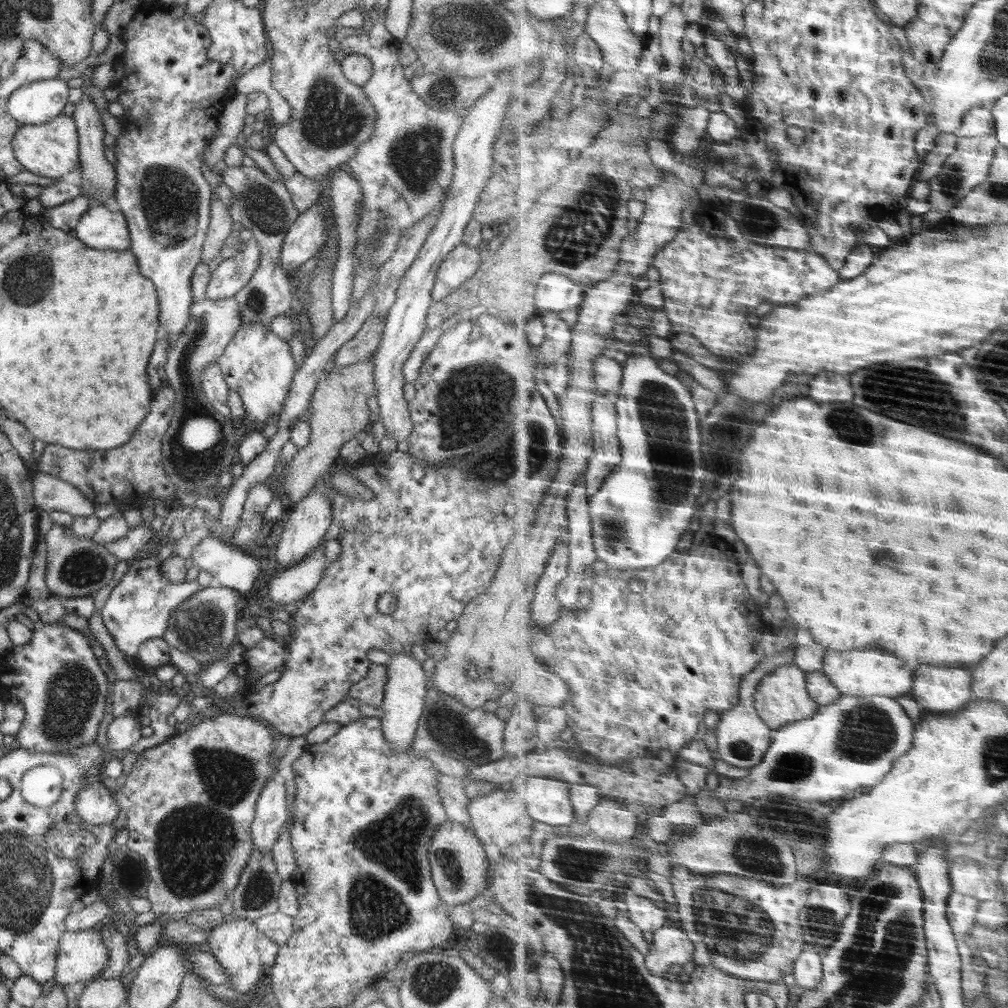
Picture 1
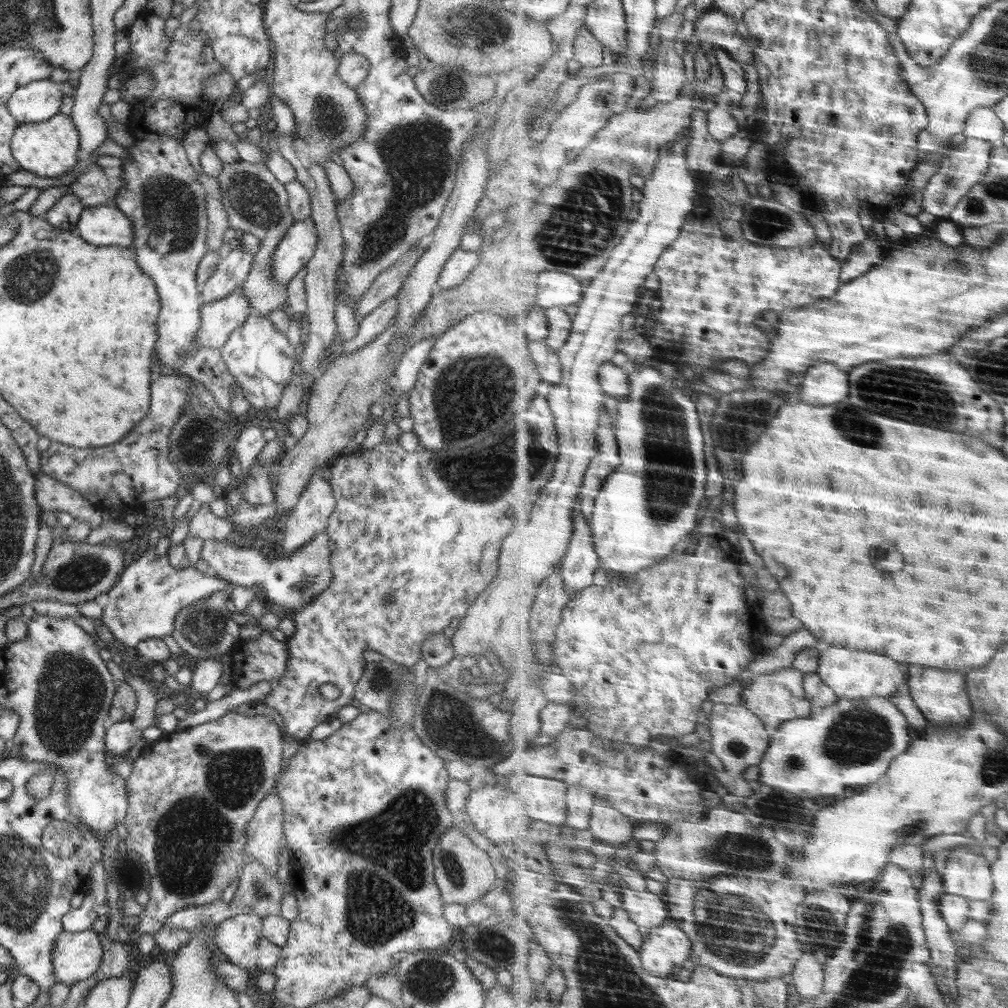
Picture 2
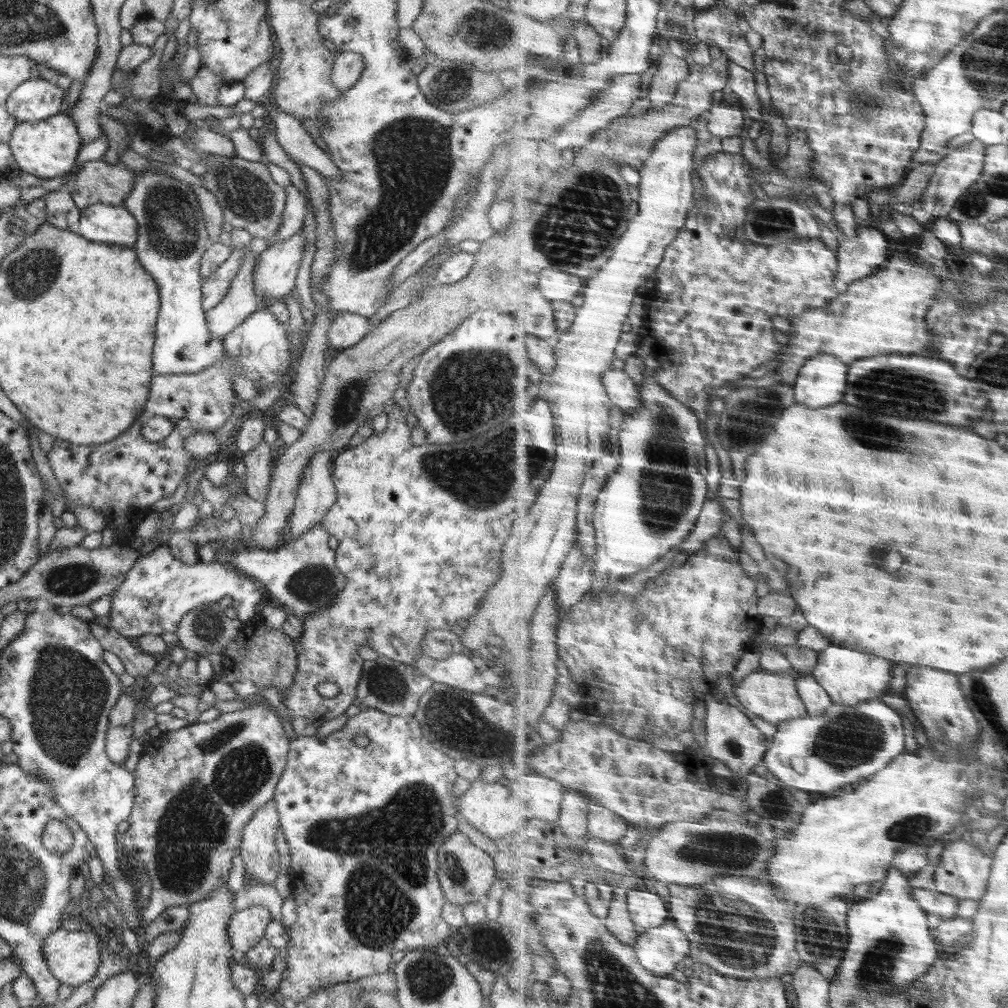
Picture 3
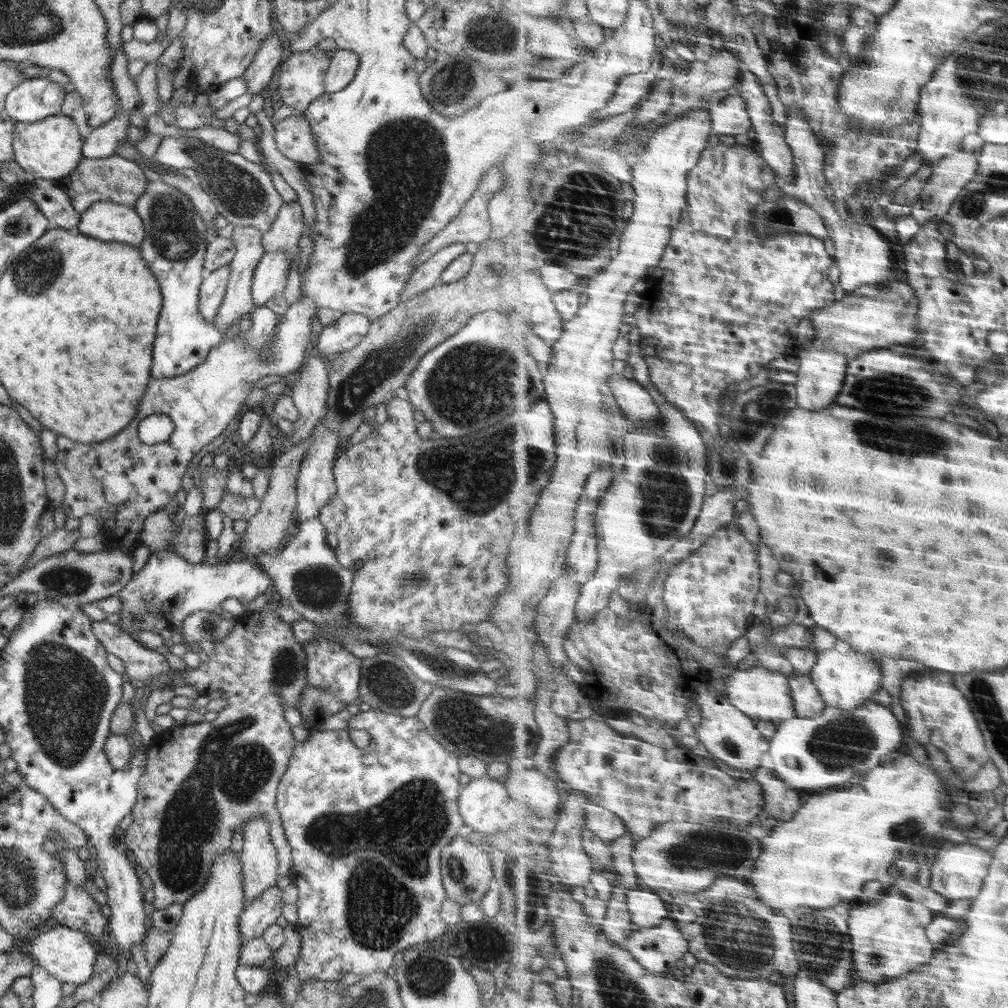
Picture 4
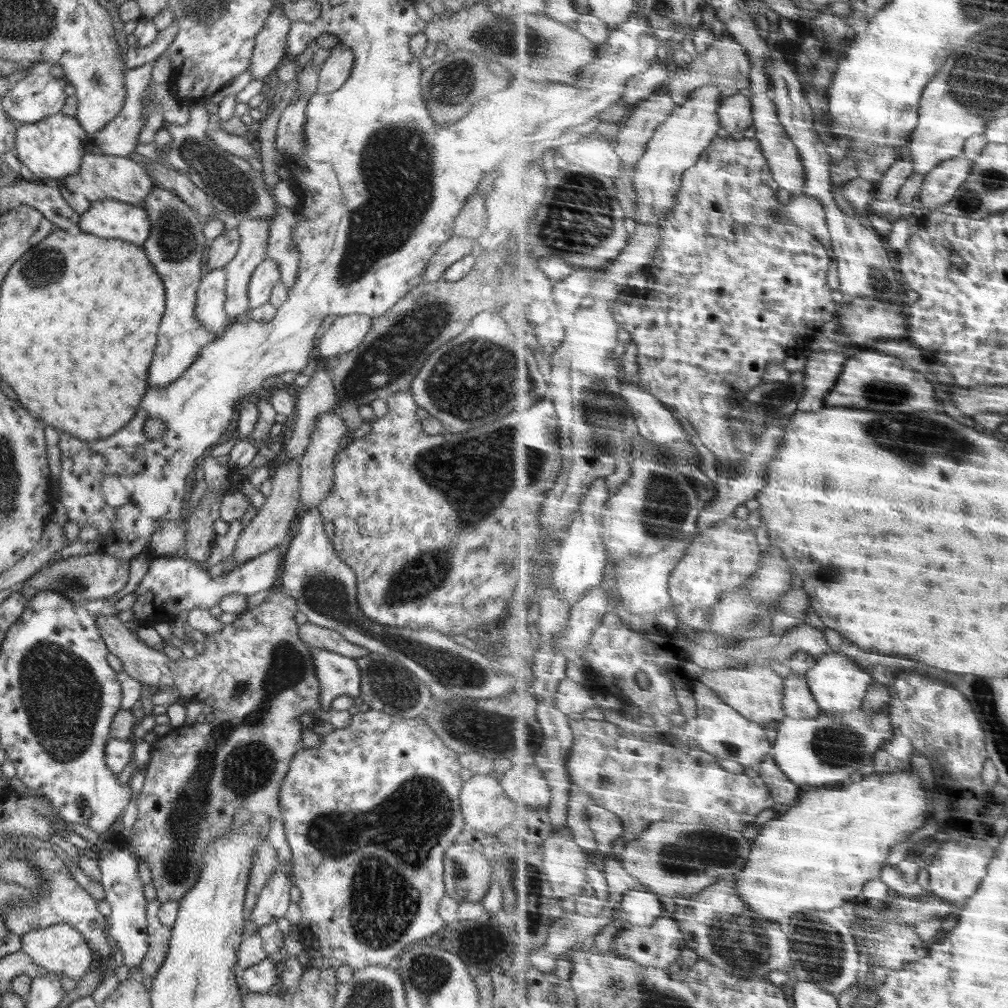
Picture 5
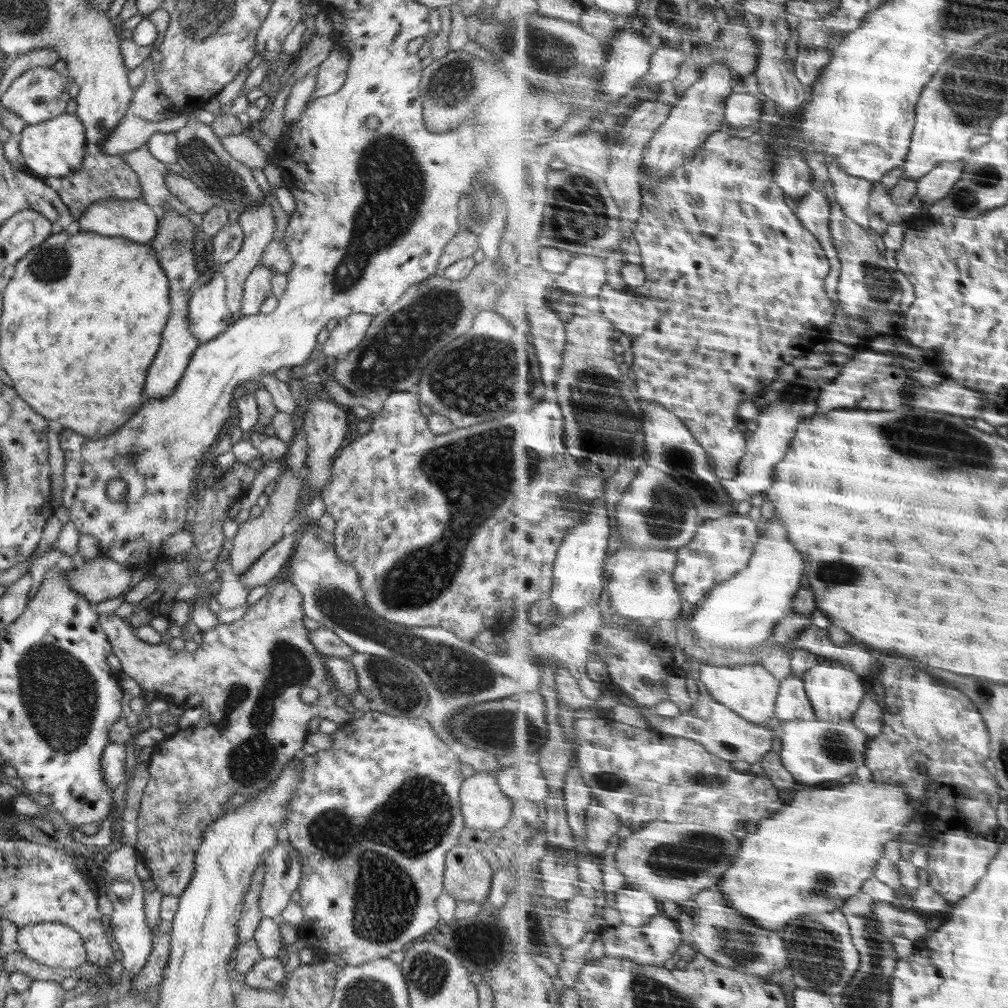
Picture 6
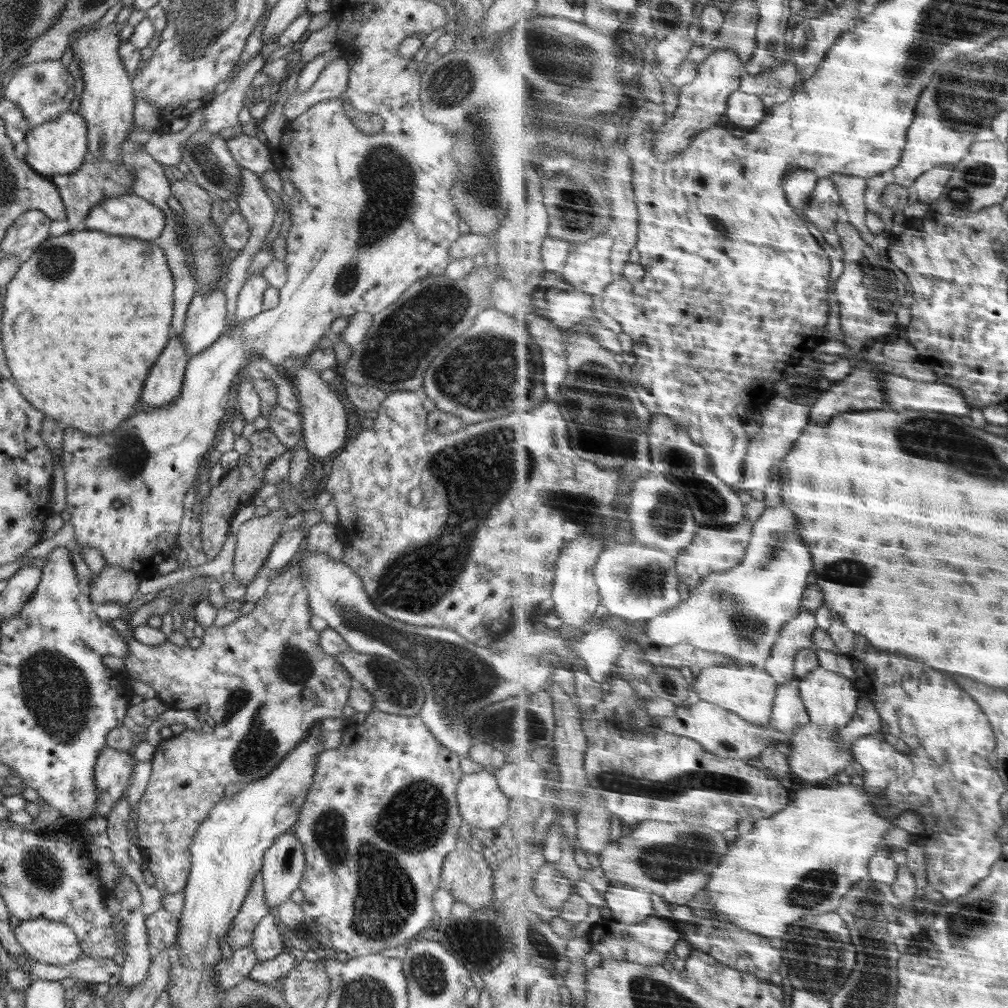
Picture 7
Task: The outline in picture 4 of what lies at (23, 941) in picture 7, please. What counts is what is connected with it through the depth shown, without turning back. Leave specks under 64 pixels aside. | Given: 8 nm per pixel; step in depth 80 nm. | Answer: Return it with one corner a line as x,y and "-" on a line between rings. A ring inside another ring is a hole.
54,925
38,932
29,943
28,952
48,974
61,983
84,984
90,980
99,947
87,937
87,933
68,926

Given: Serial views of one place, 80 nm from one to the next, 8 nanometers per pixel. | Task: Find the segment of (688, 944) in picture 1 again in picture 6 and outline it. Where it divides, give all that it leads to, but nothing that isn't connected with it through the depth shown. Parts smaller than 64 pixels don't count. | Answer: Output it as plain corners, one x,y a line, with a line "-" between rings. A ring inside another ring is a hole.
663,912
656,915
650,924
636,928
628,924
614,927
606,927
600,931
600,936
605,940
606,954
608,957
621,959
632,959
643,965
654,965
663,967
668,960
674,958
678,948
684,940
680,921

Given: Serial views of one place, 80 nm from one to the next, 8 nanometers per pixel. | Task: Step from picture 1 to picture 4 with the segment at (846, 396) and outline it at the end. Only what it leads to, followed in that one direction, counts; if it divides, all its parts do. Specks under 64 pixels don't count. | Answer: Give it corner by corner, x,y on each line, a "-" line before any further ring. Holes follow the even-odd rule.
809,317
802,318
802,322
790,328
790,335
795,338
800,349
796,356
800,359
797,375
797,389
799,394
799,406
808,410
822,410
834,404
838,400
848,375
848,356
840,354
836,350
816,350
813,340
815,329

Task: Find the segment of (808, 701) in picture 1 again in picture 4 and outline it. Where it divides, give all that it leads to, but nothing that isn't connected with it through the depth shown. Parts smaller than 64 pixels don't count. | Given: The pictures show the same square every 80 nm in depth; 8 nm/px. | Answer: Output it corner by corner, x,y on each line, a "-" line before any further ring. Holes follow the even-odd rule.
759,665
748,670
738,670
730,674
724,682
730,702
756,720
770,721
779,725
782,721
798,717
790,677
782,672
772,672

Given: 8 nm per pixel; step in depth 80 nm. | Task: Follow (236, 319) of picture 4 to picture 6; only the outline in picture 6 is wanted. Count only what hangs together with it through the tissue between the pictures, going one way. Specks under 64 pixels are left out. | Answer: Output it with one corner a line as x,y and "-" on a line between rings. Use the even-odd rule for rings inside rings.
262,196
262,201
256,203
250,209
244,208
244,213
240,214
237,222
242,227
244,233
244,240
240,252
232,260
222,264
218,268
219,274
223,276
226,281
226,304
229,311
235,316
241,315
243,290
246,279
250,272
259,265
260,258
266,245
274,238
274,215
273,209
269,202
266,201
266,196

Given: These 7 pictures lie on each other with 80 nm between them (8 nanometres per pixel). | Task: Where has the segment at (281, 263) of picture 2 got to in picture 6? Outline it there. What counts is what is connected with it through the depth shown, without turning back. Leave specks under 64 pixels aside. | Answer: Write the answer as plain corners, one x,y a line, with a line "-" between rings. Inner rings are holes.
257,265
246,279
242,310
240,316
255,315
259,313
266,297
271,294
272,269

